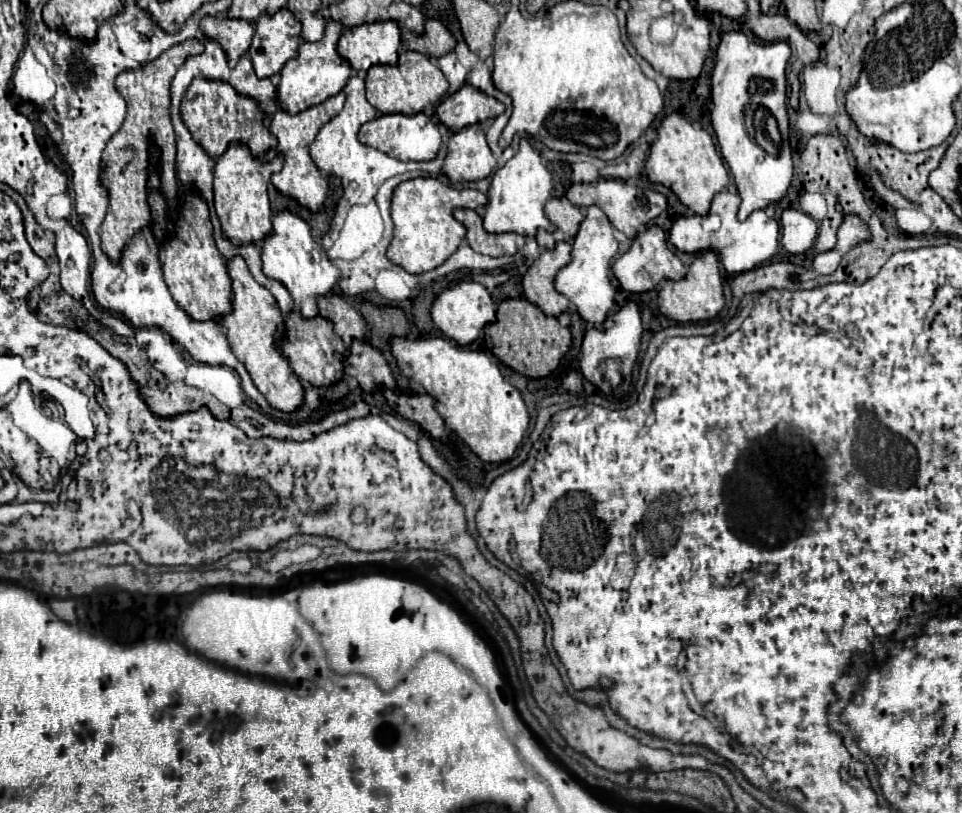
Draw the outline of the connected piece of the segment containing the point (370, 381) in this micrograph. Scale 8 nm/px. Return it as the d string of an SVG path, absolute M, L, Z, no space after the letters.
M354 341L350 347L350 357L346 359L346 375L352 375L358 379L360 387L366 393L374 393L380 387L388 387L392 391L396 389L396 381L392 377L392 371L382 357L382 353L374 347L370 347L366 341Z

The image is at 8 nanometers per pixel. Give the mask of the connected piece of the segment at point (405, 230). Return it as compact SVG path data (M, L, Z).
M412 179L400 183L392 195L392 221L394 221L394 239L388 247L388 259L394 265L404 267L408 273L420 275L440 267L464 241L466 229L454 219L452 211L456 207L476 209L486 205L488 197L474 189L454 189L438 179Z

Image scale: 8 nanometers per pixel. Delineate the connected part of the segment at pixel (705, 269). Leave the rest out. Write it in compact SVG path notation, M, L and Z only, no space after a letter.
M714 251L700 253L688 267L686 279L662 281L658 285L658 307L660 307L660 313L664 313L668 319L676 323L696 323L696 321L714 319L724 307L722 279L720 279L720 267L718 267L716 253Z

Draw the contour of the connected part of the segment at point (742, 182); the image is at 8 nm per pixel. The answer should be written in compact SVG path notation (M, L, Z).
M730 31L720 35L720 45L714 57L712 71L712 127L728 163L738 193L742 197L738 219L744 221L752 211L766 209L780 201L792 181L792 149L788 143L788 115L786 115L786 63L790 57L788 43L754 43L746 35Z

